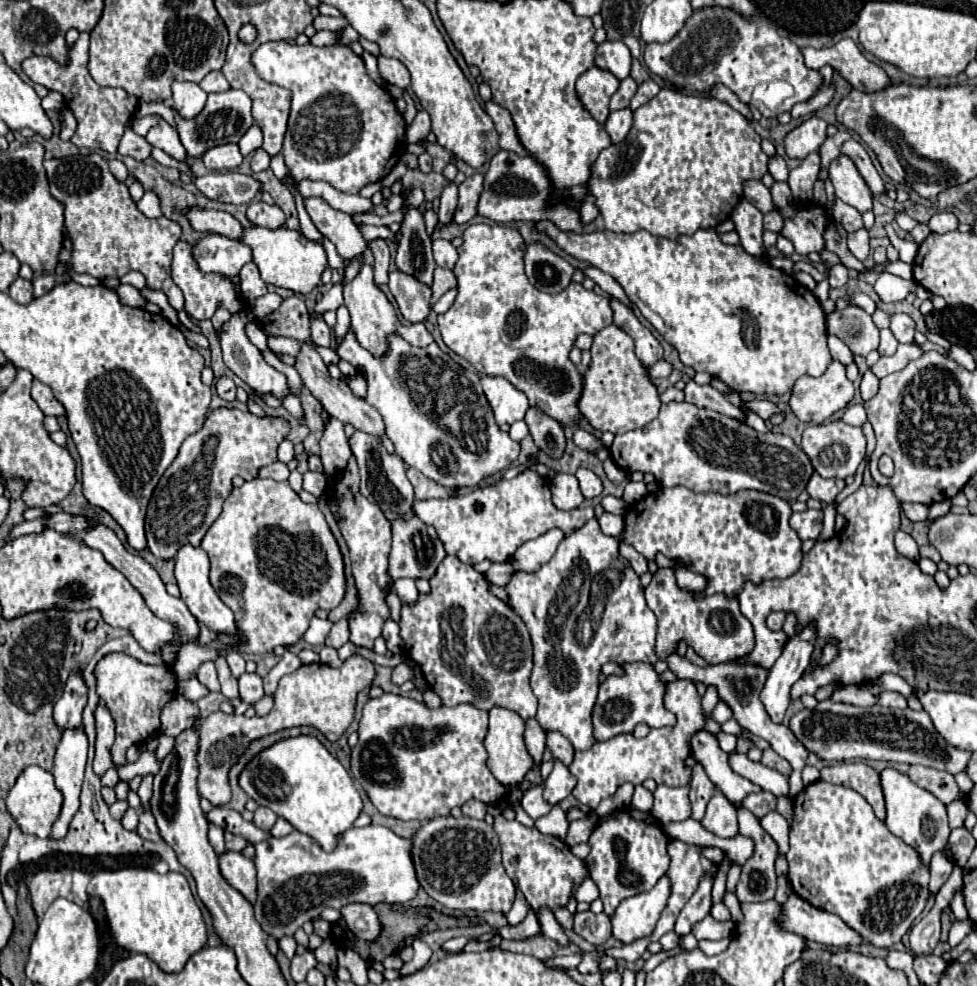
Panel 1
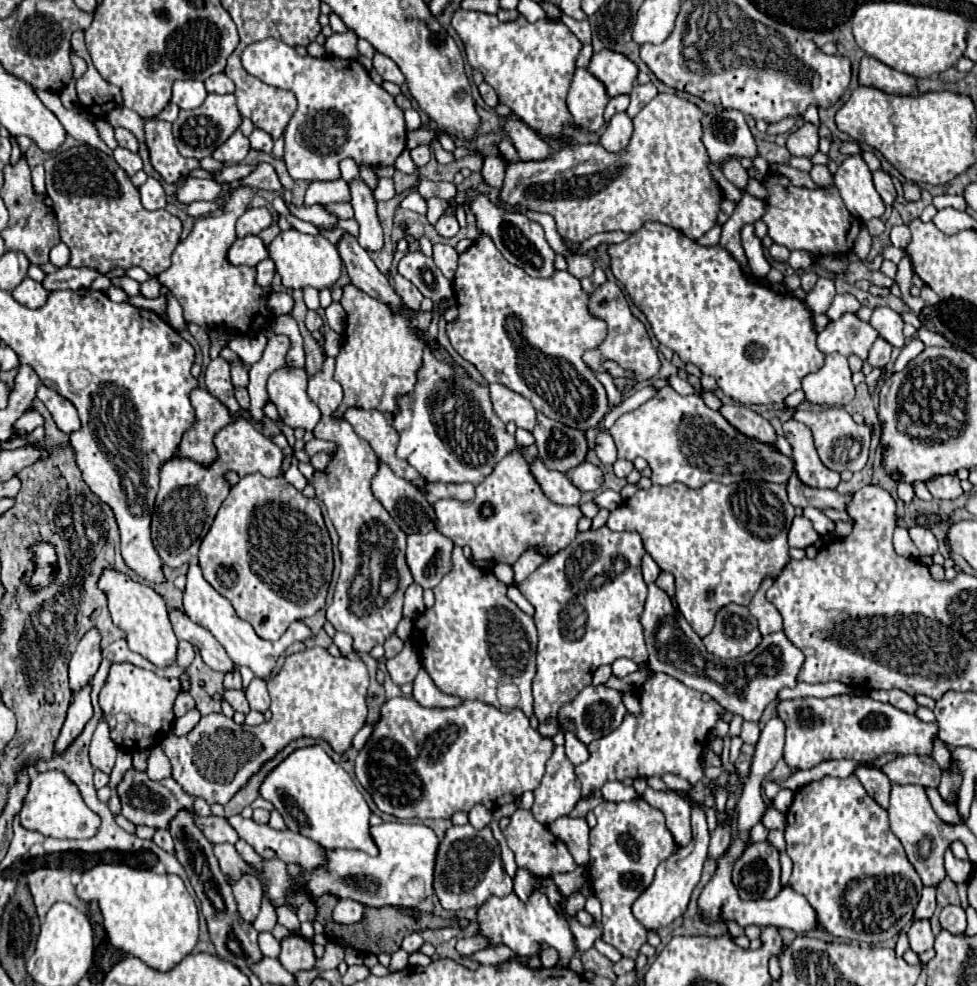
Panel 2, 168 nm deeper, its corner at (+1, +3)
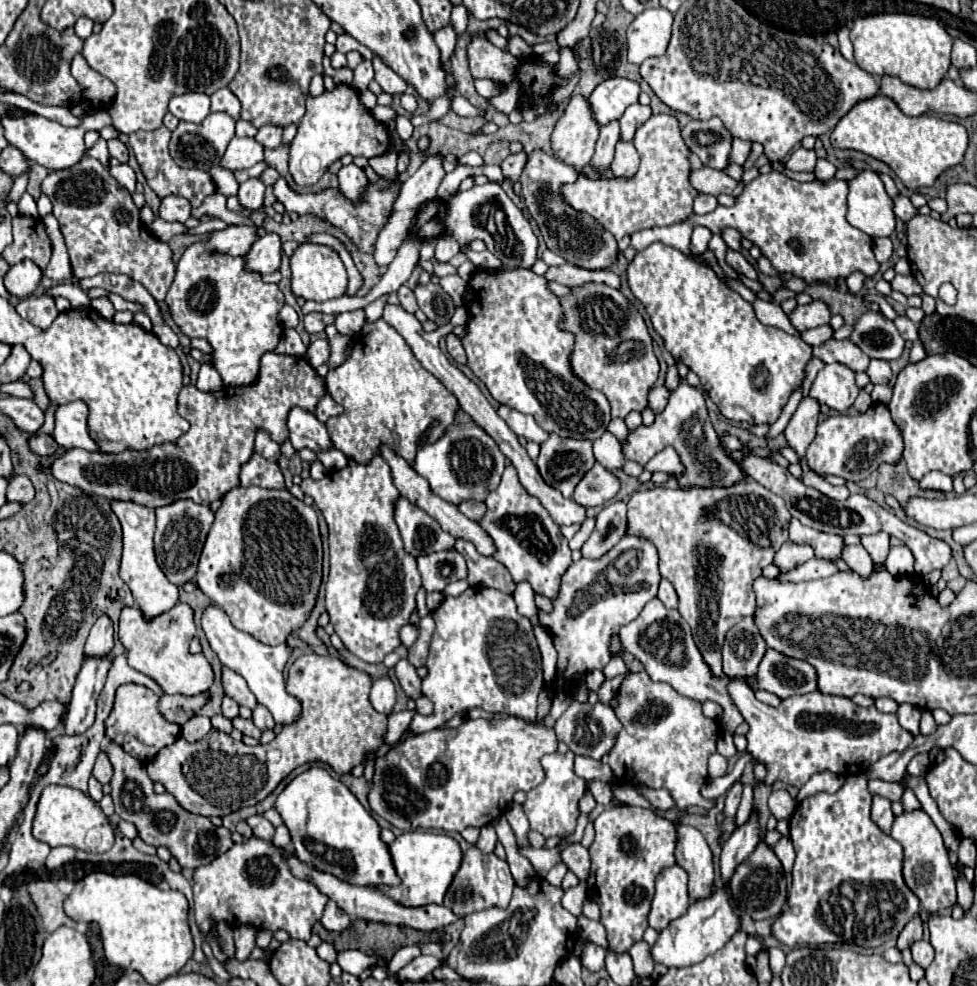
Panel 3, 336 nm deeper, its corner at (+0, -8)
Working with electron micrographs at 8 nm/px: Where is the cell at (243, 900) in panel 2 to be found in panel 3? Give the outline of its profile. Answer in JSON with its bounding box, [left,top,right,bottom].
[235,925,257,961]

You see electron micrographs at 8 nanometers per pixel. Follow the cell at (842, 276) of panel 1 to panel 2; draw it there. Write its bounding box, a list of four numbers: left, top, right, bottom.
[804,278,836,316]

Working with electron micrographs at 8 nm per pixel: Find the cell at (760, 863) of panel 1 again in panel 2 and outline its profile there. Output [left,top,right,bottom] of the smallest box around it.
[732,842,782,900]

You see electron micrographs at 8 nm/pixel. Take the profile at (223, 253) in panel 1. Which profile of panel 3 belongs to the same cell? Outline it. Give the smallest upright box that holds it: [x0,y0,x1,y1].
[245,233,281,273]

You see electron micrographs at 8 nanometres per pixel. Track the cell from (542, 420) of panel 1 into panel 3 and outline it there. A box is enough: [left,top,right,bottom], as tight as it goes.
[537,433,593,497]

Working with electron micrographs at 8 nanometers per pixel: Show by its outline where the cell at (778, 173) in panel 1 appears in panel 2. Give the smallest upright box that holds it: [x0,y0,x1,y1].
[702,110,758,162]

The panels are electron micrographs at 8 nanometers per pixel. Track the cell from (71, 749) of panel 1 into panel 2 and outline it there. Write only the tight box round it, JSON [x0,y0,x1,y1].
[56,684,92,754]

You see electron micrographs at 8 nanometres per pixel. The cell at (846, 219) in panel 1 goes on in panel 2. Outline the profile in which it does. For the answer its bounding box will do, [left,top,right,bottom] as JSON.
[768,162,818,188]

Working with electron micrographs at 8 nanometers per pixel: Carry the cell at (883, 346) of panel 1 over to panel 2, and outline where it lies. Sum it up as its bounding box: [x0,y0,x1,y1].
[866,338,892,368]

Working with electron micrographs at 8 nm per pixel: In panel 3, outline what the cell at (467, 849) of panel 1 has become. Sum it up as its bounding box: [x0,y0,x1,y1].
[443,847,515,917]

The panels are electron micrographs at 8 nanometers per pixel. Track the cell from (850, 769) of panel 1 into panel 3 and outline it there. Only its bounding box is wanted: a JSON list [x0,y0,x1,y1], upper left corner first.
[871,795,893,833]

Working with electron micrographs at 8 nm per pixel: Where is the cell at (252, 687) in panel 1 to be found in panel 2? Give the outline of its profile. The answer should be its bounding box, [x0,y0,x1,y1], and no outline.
[246,678,270,714]

